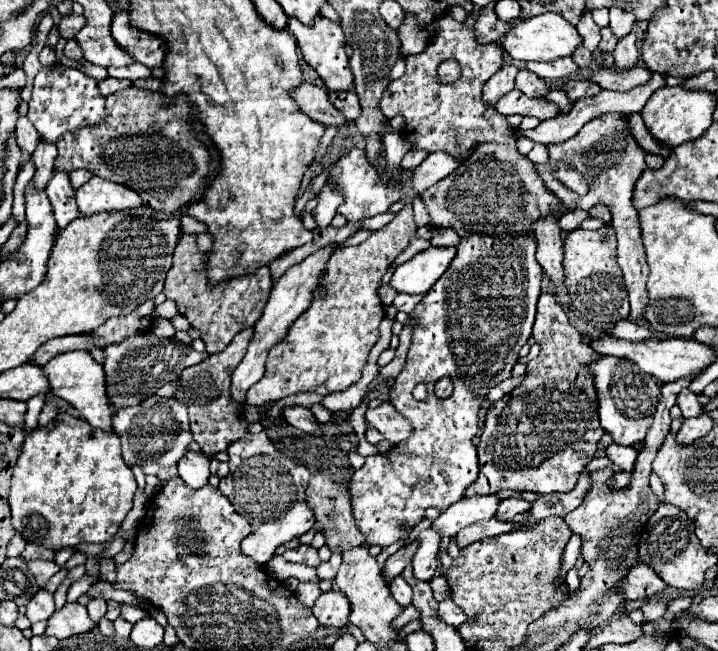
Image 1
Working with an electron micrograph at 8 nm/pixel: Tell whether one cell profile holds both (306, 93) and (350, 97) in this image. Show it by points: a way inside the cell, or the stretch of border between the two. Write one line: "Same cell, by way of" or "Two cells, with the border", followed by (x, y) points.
Two cells, with the border (329, 91), (329, 98), (332, 102), (332, 105), (334, 105), (334, 107), (338, 109), (340, 113), (342, 113), (342, 115), (344, 115), (349, 124)

